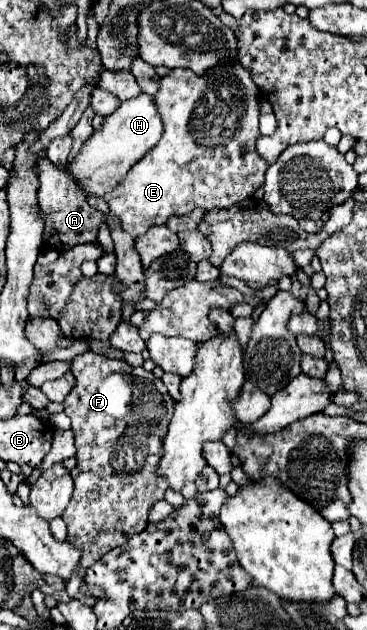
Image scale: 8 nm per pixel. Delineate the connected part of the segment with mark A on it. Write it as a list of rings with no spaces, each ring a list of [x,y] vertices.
[[[42,156],[38,160],[36,170],[38,170],[38,204],[40,204],[40,208],[48,210],[48,214],[50,214],[46,228],[44,228],[44,244],[48,248],[62,252],[62,250],[68,250],[76,244],[94,242],[104,214],[94,210],[86,202],[86,196],[80,192],[76,182],[72,182],[72,176],[68,174],[68,170],[52,164],[48,160],[48,156]]]

